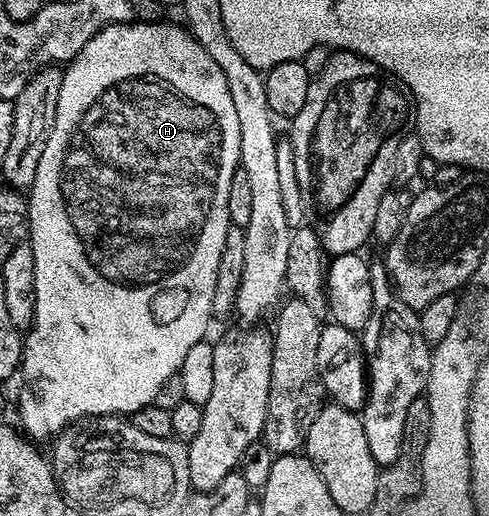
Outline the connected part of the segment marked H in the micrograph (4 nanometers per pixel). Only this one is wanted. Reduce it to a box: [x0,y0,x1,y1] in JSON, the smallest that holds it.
[18,22,240,440]

